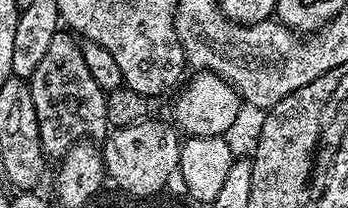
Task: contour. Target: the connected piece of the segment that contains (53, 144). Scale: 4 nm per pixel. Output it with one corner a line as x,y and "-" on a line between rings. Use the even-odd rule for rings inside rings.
70,32
52,36
48,52
44,52
40,65
28,81
32,105
36,108
36,124
40,128
42,153
47,159
61,160
76,143
87,137
86,110
103,109
104,91
92,80
92,72
88,72
88,64
84,64
79,39

